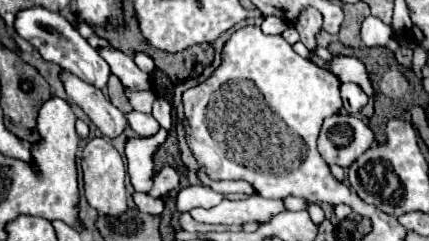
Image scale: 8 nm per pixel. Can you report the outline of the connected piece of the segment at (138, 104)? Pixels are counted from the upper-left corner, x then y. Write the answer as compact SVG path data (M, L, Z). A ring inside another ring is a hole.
M125 87L125 93L129 97L129 103L135 111L143 111L143 113L151 113L153 103L156 99L155 94L152 91L133 91L133 89L127 89Z

